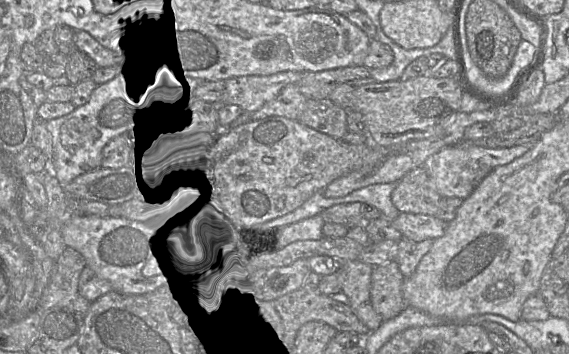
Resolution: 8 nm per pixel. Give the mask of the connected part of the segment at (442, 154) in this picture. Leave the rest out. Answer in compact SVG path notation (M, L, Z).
M461 141L430 155L422 167L429 175L441 197L466 199L494 168L512 162L525 154L531 147L532 144L506 148L486 148L467 141Z

